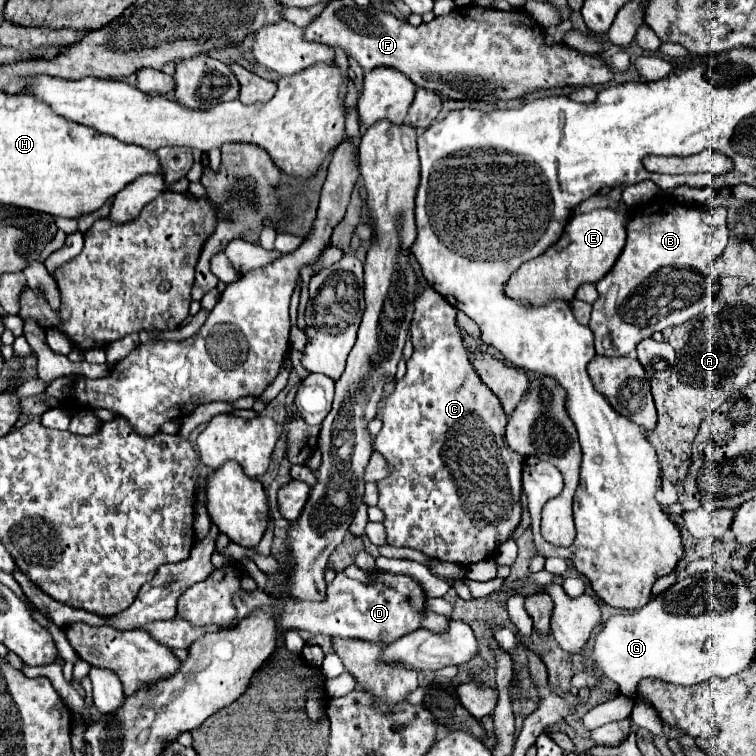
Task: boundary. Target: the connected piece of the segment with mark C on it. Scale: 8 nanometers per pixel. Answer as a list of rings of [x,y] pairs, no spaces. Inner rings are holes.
[[[426,288],[416,298],[410,336],[414,354],[406,362],[408,372],[396,382],[394,392],[384,400],[380,418],[384,422],[374,440],[374,448],[392,464],[392,474],[378,482],[378,508],[384,512],[386,544],[414,548],[422,554],[470,566],[492,558],[502,542],[518,528],[522,518],[522,464],[524,458],[506,444],[506,414],[500,400],[486,388],[470,364],[470,354],[462,344],[456,324],[456,308],[434,288]]]

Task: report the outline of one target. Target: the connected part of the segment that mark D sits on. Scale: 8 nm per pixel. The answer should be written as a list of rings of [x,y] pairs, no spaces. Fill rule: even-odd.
[[[338,572],[336,578],[328,584],[326,598],[320,602],[276,602],[272,600],[266,592],[262,590],[252,590],[244,592],[240,590],[240,596],[236,596],[236,616],[233,622],[239,622],[246,614],[252,610],[266,606],[266,604],[276,604],[284,608],[280,616],[280,624],[284,630],[306,630],[310,634],[326,634],[326,636],[340,636],[340,638],[360,638],[360,640],[370,640],[370,642],[394,642],[404,634],[414,632],[420,628],[420,616],[424,614],[424,590],[422,586],[402,574],[394,574],[394,588],[386,588],[382,578],[374,572],[374,584],[364,586],[358,580],[352,580],[344,576],[344,572]]]

